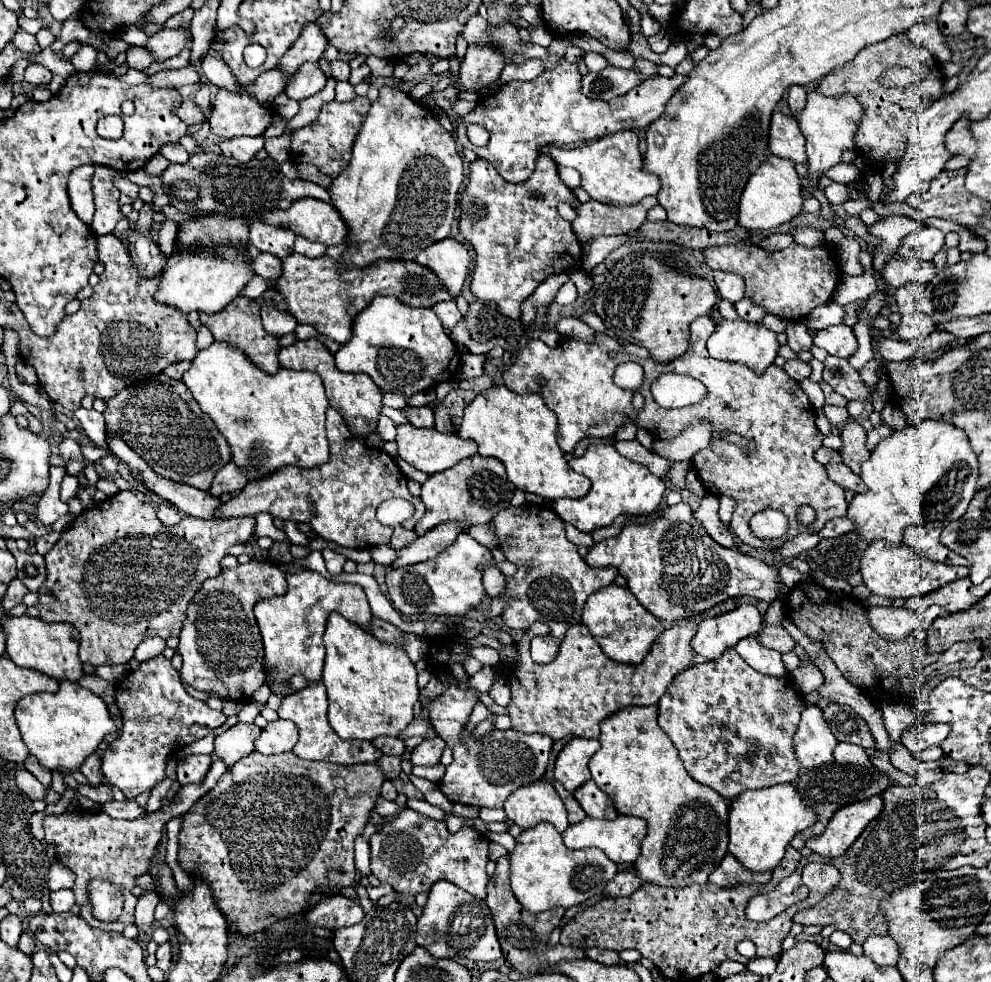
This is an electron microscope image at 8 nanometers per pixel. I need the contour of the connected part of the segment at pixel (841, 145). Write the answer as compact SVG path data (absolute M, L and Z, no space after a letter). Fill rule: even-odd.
M818 87L808 91L806 105L802 111L794 115L798 121L804 137L806 137L806 153L808 153L808 169L810 169L810 179L808 185L818 187L818 177L828 171L828 167L840 163L840 155L844 151L854 151L858 153L856 147L856 131L858 123L864 117L864 105L854 97L854 95L840 95L840 97L826 97L818 91Z

